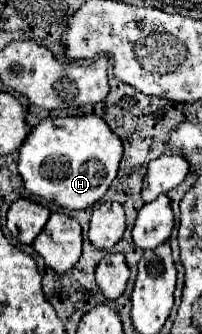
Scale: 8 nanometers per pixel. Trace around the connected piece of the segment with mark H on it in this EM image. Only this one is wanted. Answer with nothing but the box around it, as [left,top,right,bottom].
[18,114,122,210]

